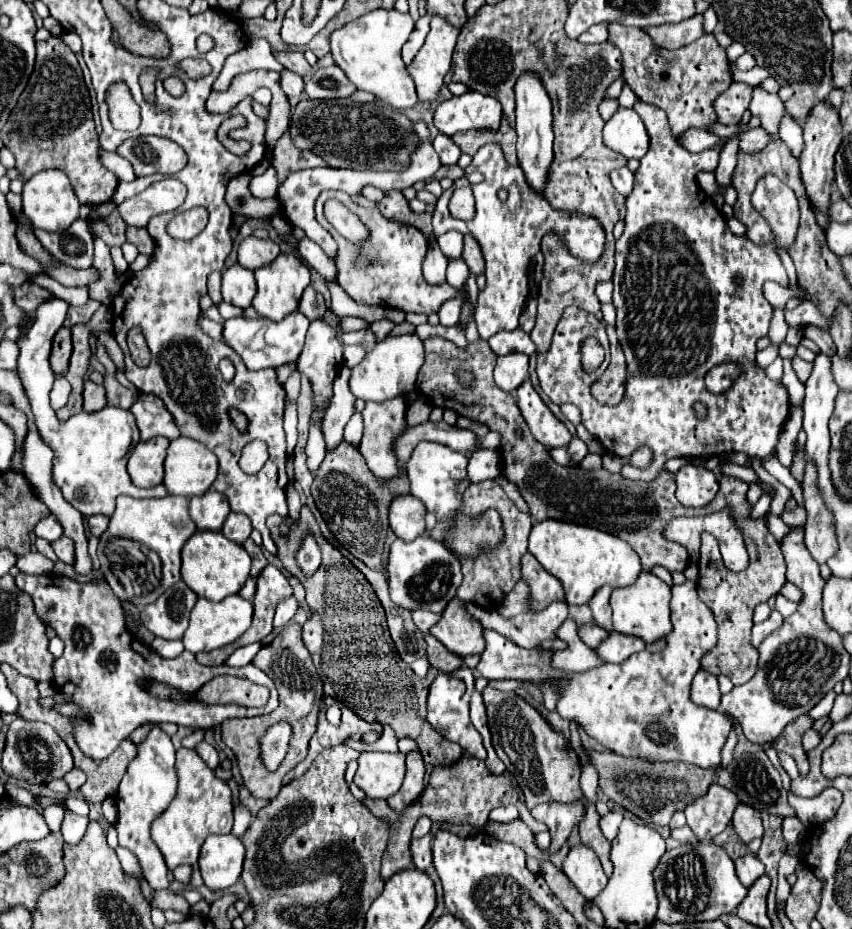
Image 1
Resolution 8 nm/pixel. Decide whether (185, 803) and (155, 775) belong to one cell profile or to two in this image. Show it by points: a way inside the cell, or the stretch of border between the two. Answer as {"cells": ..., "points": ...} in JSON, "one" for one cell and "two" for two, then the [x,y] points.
{"cells":"two","points":[[169,874],[163,854],[151,837],[151,827],[155,819],[160,817],[169,808],[173,799],[176,799],[177,796],[176,751]]}

